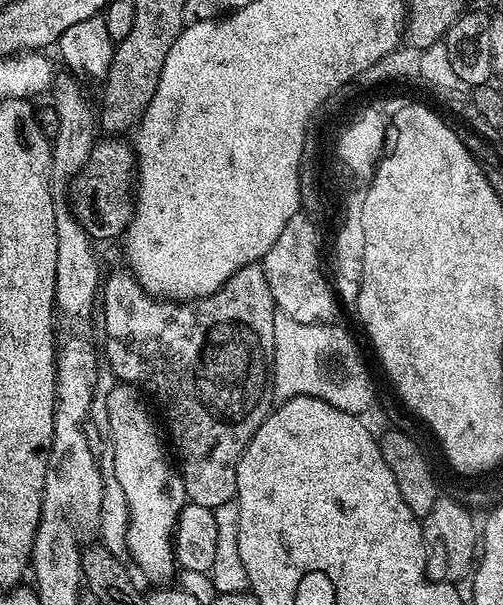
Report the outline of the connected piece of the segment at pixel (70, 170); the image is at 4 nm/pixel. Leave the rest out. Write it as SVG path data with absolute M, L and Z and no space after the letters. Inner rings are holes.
M58 80L51 91L51 106L58 112L59 133L51 144L53 147L53 202L55 203L55 235L59 239L59 259L57 260L57 307L69 317L85 317L98 300L97 257L93 254L94 242L86 235L85 228L73 218L73 210L67 200L73 180L89 161L89 153L94 147L93 125L95 129L95 109L77 87L76 80Z

